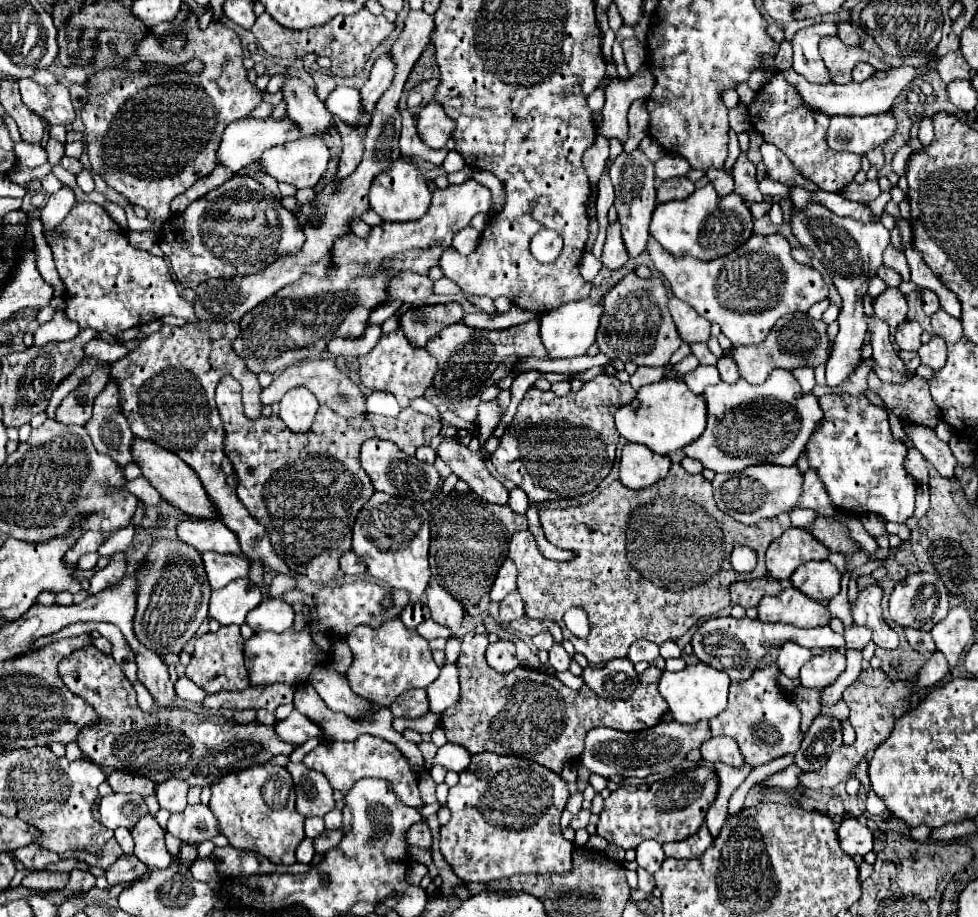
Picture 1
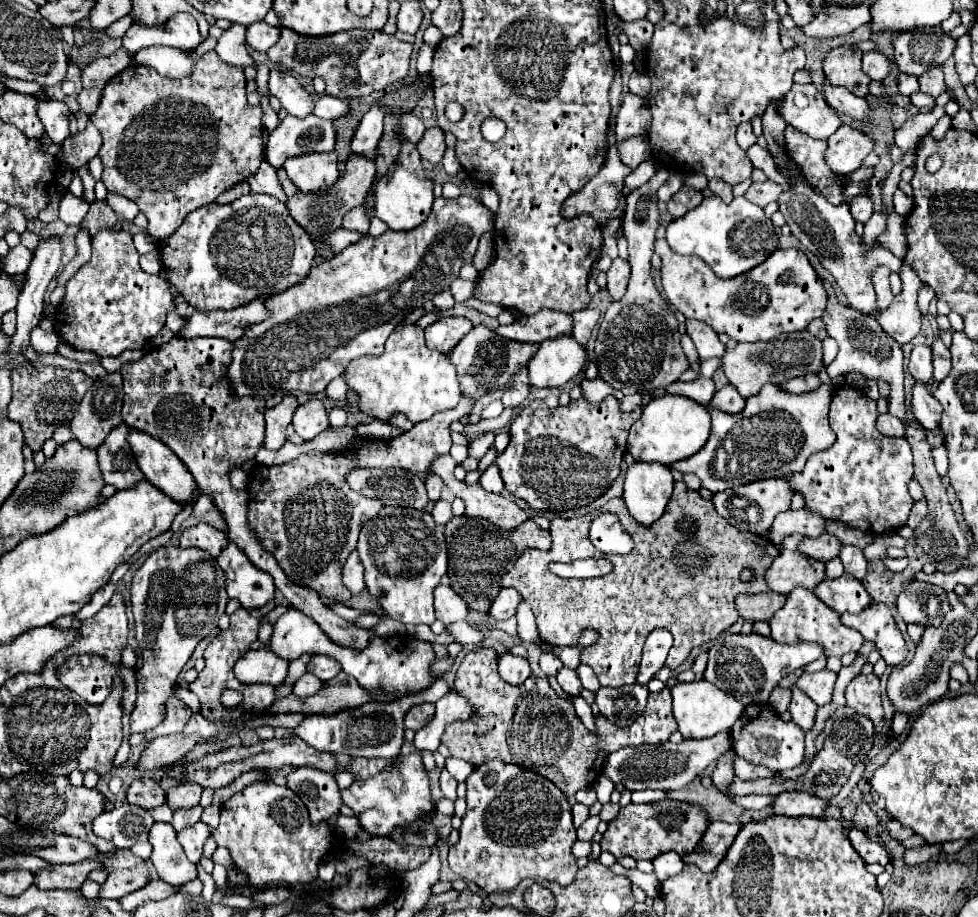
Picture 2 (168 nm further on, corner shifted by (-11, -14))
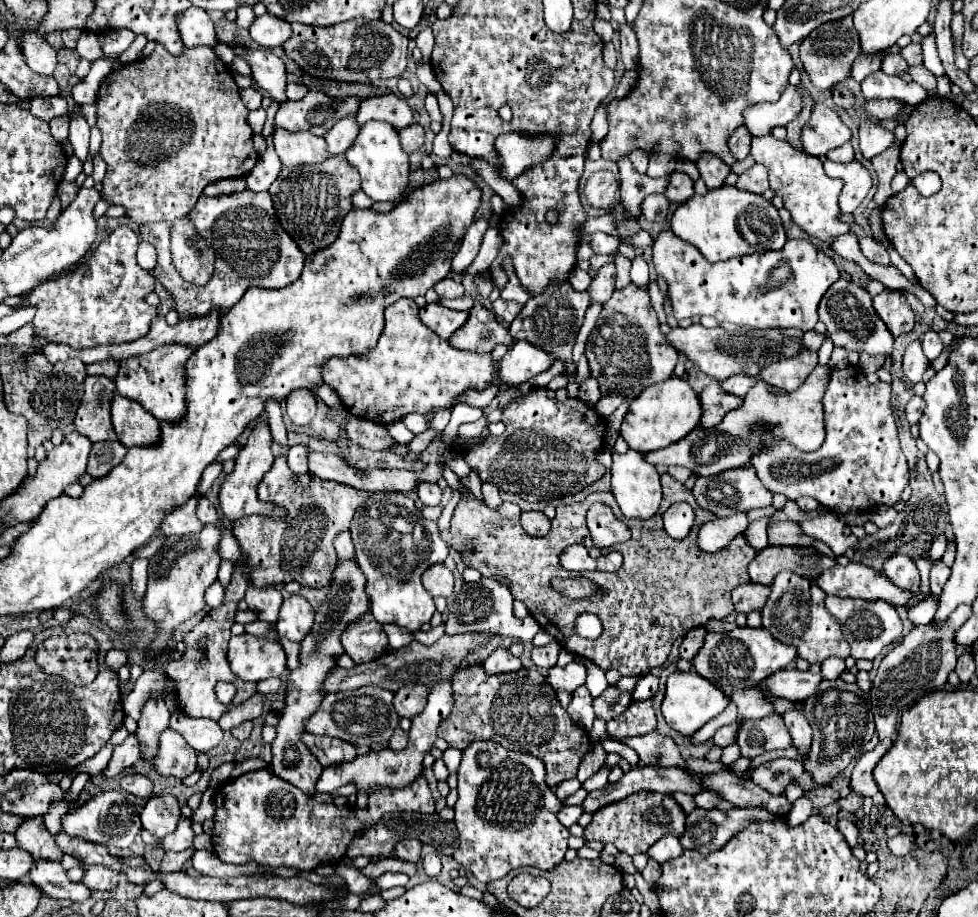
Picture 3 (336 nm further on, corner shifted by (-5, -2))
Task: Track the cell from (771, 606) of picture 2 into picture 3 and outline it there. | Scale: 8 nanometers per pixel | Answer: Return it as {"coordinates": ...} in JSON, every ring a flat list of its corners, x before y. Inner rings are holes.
{"coordinates":[[742,584,738,588,732,590,732,602,736,612,748,614,750,610,762,610,766,600,770,596,770,586,762,586,762,584]]}

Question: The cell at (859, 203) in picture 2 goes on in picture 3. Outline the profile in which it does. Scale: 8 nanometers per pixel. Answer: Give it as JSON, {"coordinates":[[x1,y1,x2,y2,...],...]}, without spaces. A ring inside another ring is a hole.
{"coordinates":[[828,159,824,160,823,167,828,176,844,180,844,188,840,194,840,208,844,214,854,212,872,188,872,176,868,168,856,160,850,164,836,164]]}

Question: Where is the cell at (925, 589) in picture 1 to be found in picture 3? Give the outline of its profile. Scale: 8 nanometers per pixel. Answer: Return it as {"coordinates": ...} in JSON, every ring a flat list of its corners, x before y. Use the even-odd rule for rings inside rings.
{"coordinates":[[896,554,884,562,884,574,900,590,908,590,912,596,920,592,920,574,914,562,906,554]]}

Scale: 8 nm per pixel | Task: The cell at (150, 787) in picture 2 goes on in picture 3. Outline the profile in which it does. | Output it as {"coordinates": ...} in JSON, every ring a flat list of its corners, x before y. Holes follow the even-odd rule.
{"coordinates":[[130,772,130,774,122,774,120,776,120,786,138,796,138,798,150,798,152,794,152,788,154,788,154,782,146,776,146,774,138,774,138,772]]}

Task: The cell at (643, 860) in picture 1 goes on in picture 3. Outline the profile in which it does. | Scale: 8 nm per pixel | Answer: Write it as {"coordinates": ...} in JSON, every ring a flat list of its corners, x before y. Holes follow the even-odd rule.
{"coordinates":[[664,836,664,838,660,838,654,846,650,846,650,850,648,850,646,854,648,854,652,860,656,860,658,864,664,864,664,862,668,862,668,860,678,858,682,852,684,852,684,850,682,850,678,838,674,838,674,836]]}

